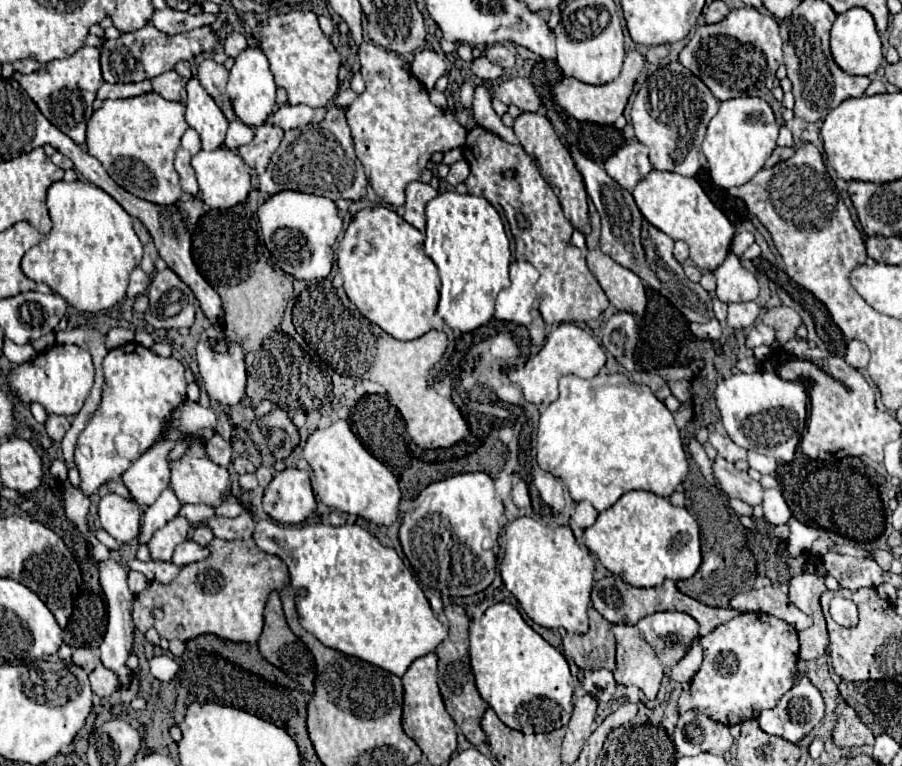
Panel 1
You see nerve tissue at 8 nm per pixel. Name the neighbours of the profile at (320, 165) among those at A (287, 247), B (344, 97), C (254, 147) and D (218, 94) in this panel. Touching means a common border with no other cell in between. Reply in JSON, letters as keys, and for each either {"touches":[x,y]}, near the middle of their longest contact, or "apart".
{"A":{"touches":[304,192]},"B":{"touches":[337,107]},"C":{"touches":[272,155]},"D":"apart"}

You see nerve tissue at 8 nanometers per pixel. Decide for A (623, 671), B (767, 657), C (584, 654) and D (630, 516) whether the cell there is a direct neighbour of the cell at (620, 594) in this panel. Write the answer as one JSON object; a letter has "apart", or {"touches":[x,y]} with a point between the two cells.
{"A":{"touches":[624,623]},"B":{"touches":[718,625]},"C":{"touches":[601,614]},"D":{"touches":[640,587]}}

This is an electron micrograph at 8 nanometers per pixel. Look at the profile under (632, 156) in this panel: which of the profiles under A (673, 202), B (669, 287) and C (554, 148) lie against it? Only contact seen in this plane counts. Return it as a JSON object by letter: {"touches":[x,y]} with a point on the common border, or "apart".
{"A":{"touches":[641,179]},"B":{"touches":[613,178]},"C":"apart"}

